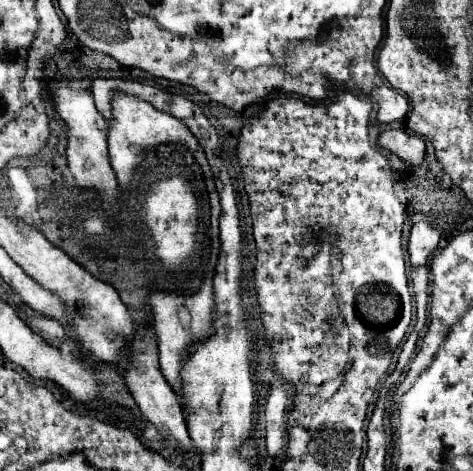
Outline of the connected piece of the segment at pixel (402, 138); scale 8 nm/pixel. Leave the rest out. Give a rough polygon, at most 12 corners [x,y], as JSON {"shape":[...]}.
{"shape":[[386,130],[378,146],[410,166],[424,160],[424,140],[404,130]]}

